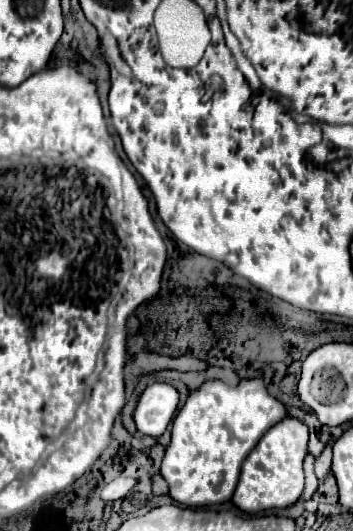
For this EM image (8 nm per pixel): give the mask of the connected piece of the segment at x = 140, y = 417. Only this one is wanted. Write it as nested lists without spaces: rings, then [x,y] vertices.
[[[153,383],[135,405],[133,419],[143,435],[159,437],[171,423],[179,405],[179,393],[169,383]]]

